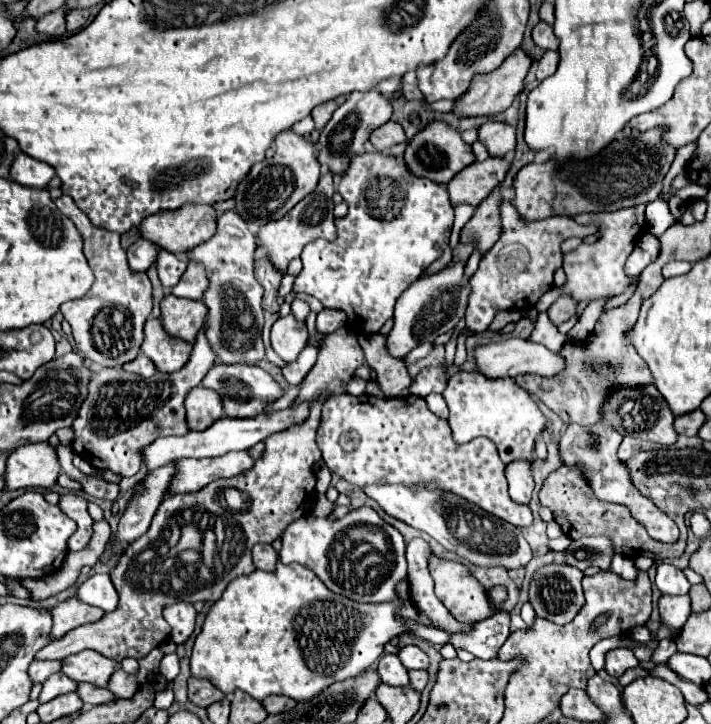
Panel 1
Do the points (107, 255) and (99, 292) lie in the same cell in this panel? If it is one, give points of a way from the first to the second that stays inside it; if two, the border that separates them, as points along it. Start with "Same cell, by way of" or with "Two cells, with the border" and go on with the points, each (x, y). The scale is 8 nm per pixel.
Same cell, by way of (98, 273)

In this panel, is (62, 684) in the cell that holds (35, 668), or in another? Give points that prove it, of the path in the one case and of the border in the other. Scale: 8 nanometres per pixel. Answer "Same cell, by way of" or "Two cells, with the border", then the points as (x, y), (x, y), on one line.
Two cells, with the border (42, 683), (45, 682), (45, 680), (47, 680), (47, 678), (49, 678), (51, 674), (56, 674), (57, 672), (61, 671)

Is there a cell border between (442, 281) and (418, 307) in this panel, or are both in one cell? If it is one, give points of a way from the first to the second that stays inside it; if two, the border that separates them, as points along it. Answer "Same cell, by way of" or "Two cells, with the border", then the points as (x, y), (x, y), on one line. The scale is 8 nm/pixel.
Same cell, by way of (425, 290)

